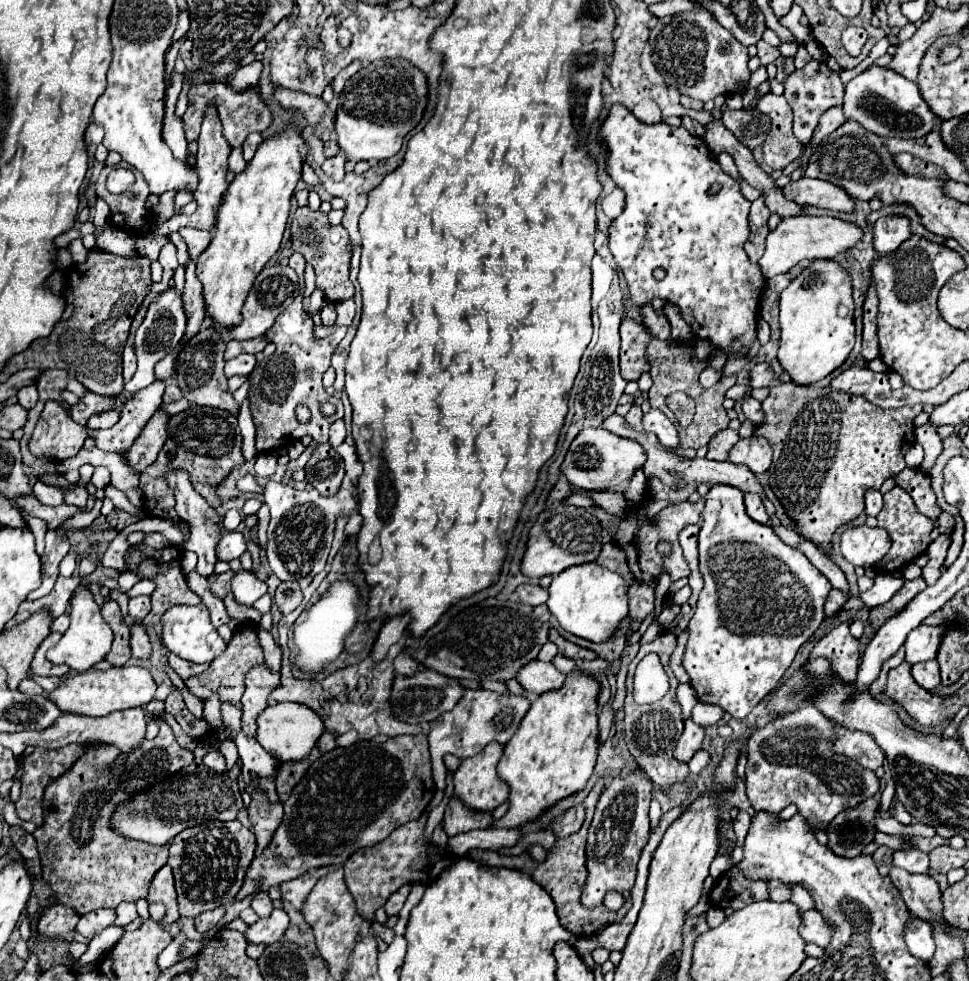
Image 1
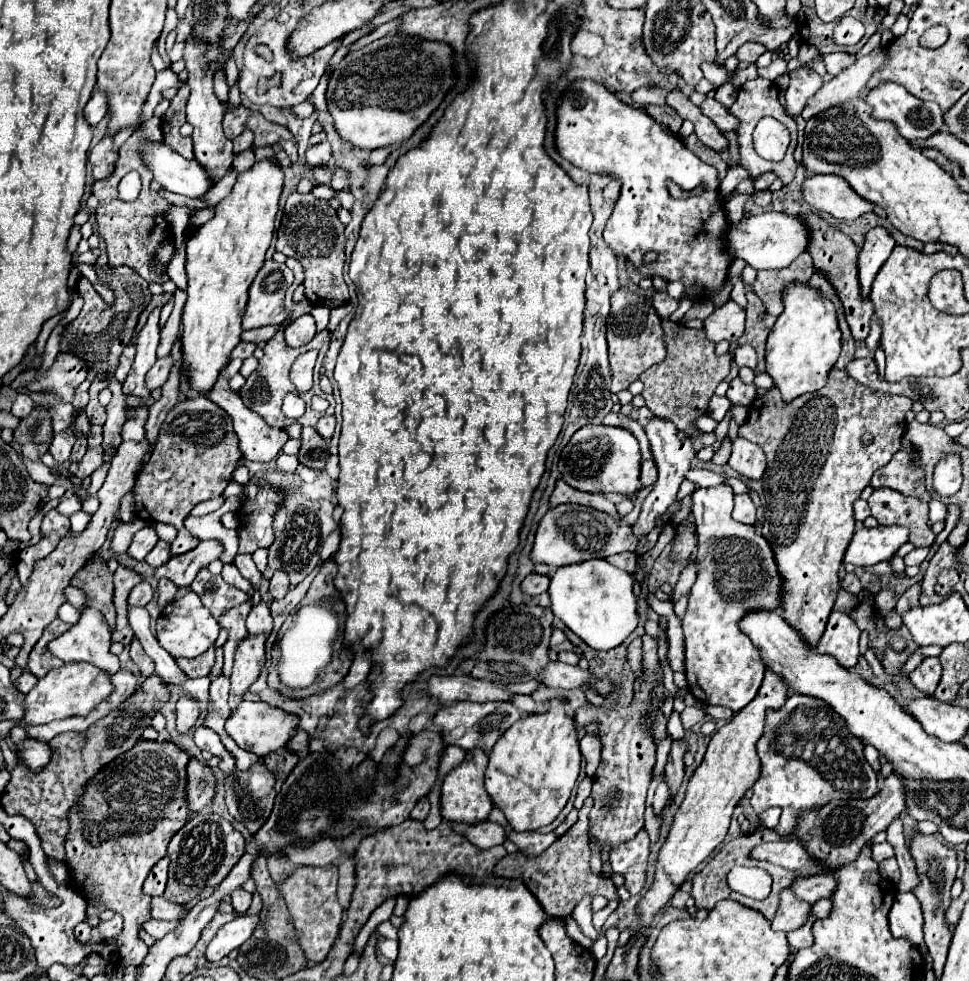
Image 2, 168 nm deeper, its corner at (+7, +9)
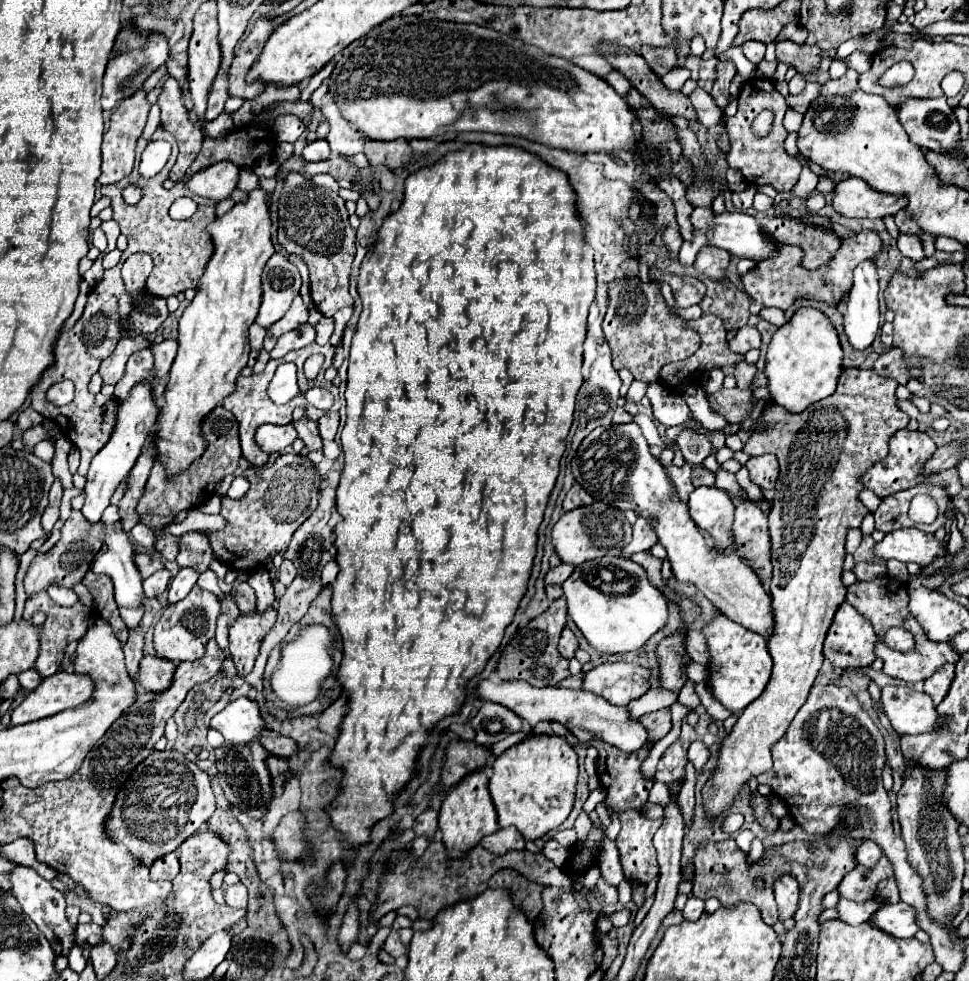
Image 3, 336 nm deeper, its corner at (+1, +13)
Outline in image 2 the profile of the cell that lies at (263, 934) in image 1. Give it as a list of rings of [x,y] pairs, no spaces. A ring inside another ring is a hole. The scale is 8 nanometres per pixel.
[[[237,915],[237,919],[225,923],[207,945],[205,959],[217,963],[223,957],[227,957],[233,949],[237,949],[251,937],[251,931],[255,931],[255,923],[257,915]]]

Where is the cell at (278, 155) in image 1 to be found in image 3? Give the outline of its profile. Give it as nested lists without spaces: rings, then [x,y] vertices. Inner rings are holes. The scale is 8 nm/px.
[[[257,187],[249,191],[247,201],[235,203],[231,211],[227,211],[223,217],[217,217],[209,225],[209,235],[213,239],[213,255],[205,267],[203,277],[197,285],[197,295],[189,303],[189,307],[183,311],[179,319],[179,351],[173,361],[169,383],[165,389],[165,405],[161,407],[161,415],[157,417],[157,459],[167,467],[167,475],[173,477],[175,473],[181,473],[189,467],[207,447],[207,441],[203,439],[199,431],[201,419],[211,413],[231,391],[235,385],[237,375],[247,365],[249,357],[249,341],[247,341],[247,329],[255,323],[259,303],[261,303],[261,271],[269,257],[275,253],[271,243],[271,213],[269,213],[269,193],[263,187]]]

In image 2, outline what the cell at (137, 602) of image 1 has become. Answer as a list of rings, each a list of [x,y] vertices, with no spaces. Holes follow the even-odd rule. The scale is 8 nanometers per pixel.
[[[139,583],[137,587],[133,587],[133,591],[129,593],[129,603],[131,605],[139,605],[139,607],[145,607],[153,597],[153,589],[149,583]]]

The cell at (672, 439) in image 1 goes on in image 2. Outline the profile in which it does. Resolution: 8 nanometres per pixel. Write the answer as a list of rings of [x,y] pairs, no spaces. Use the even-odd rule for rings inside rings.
[[[653,417],[651,421],[647,421],[645,425],[645,433],[647,433],[647,439],[649,439],[649,445],[651,445],[651,453],[653,453],[653,459],[657,463],[657,469],[659,469],[659,477],[651,489],[651,493],[645,497],[643,505],[641,505],[641,513],[639,513],[639,519],[635,521],[635,525],[631,527],[633,529],[633,535],[637,539],[645,537],[657,523],[657,519],[669,509],[669,505],[675,501],[675,495],[677,495],[677,489],[679,485],[683,483],[683,475],[685,471],[689,471],[691,467],[691,461],[695,457],[693,449],[691,449],[691,443],[689,441],[681,441],[677,437],[677,427],[671,423],[671,421],[663,421],[663,419],[657,419]]]

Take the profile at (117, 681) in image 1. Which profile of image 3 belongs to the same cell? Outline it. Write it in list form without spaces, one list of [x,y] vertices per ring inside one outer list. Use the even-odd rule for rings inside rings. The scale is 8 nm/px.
[[[59,671],[51,677],[45,677],[37,685],[37,689],[33,689],[17,709],[13,709],[11,725],[31,723],[65,709],[79,707],[81,703],[89,701],[91,695],[93,681],[89,679],[89,675]]]

